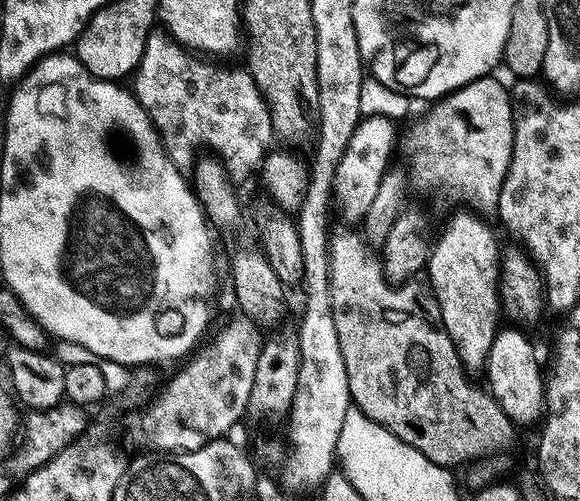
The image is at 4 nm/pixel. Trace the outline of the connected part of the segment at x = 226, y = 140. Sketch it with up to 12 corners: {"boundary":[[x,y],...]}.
{"boundary":[[149,34],[136,99],[191,171],[205,142],[233,176],[274,142],[247,69]]}

